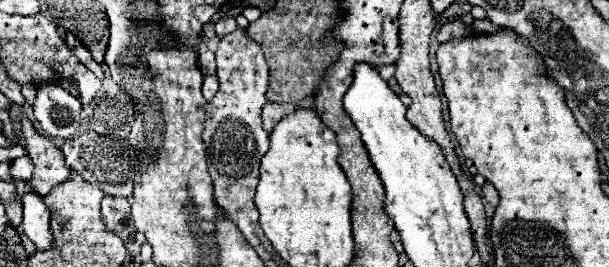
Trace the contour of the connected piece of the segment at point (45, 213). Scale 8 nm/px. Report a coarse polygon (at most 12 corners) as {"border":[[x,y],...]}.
{"border":[[23,196],[25,236],[41,250],[53,250],[49,208],[41,196]]}

